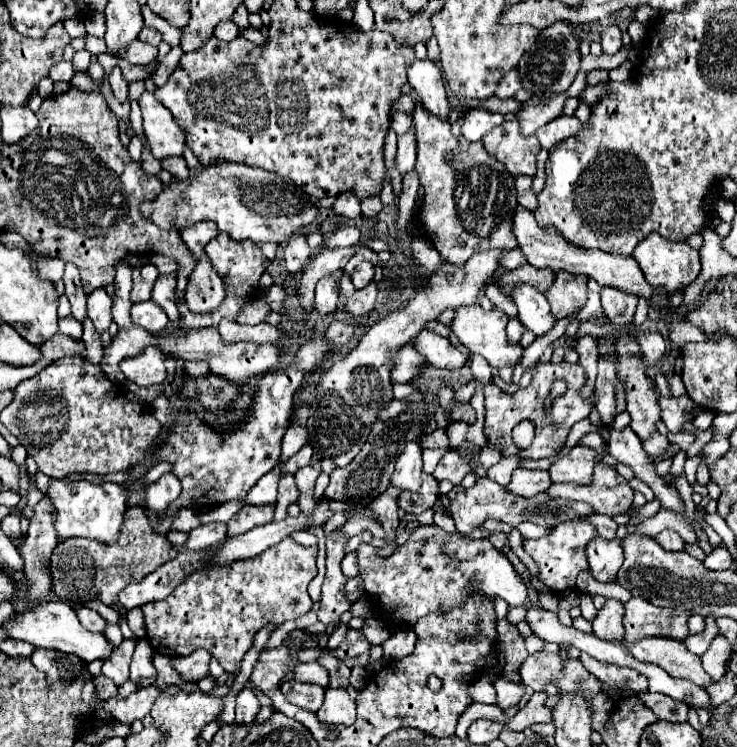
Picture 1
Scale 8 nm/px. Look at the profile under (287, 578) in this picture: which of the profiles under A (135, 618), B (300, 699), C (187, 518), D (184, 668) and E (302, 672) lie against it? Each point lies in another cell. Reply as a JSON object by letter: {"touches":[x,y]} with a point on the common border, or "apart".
{"A":{"touches":[144,622]},"B":"apart","C":"apart","D":{"touches":[193,652]},"E":"apart"}

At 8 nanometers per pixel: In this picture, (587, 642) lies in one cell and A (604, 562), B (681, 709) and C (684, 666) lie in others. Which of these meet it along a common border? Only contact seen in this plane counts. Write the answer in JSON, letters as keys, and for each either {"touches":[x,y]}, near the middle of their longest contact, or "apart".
{"A":"apart","B":{"touches":[671,697]},"C":{"touches":[660,667]}}

